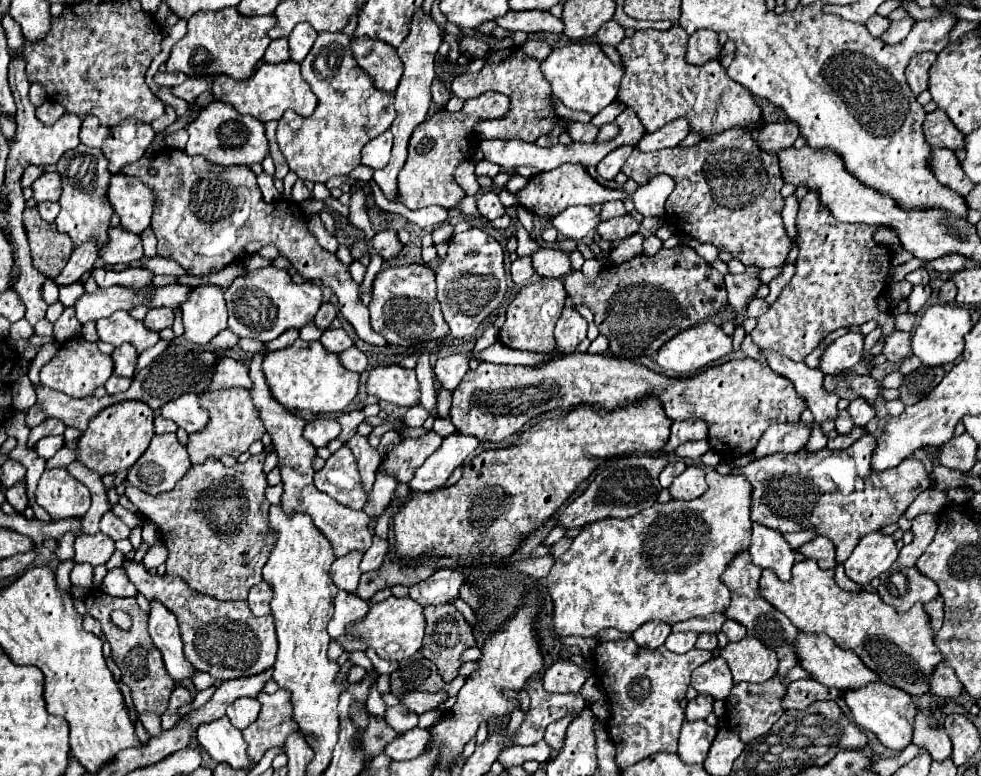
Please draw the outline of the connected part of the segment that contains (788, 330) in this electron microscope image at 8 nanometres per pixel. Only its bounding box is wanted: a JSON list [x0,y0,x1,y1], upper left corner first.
[751,190,911,362]

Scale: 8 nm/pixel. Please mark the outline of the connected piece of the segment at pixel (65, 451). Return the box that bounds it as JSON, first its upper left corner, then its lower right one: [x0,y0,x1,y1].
[45,446,76,468]

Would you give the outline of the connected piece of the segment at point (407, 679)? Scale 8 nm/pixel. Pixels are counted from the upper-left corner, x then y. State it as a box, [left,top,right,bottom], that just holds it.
[391,654,465,696]

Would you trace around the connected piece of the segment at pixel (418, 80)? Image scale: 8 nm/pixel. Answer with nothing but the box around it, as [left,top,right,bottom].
[373,10,443,202]

